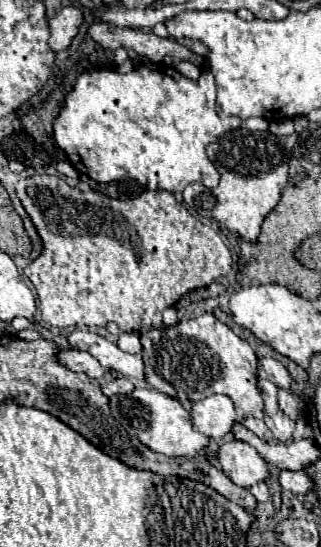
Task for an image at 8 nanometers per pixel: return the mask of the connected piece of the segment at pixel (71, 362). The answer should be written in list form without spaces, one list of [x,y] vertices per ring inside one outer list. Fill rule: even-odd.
[[[67,350],[59,354],[61,364],[65,364],[69,370],[73,372],[85,372],[89,378],[99,380],[105,374],[105,368],[89,354],[89,352],[81,352],[81,350]]]

